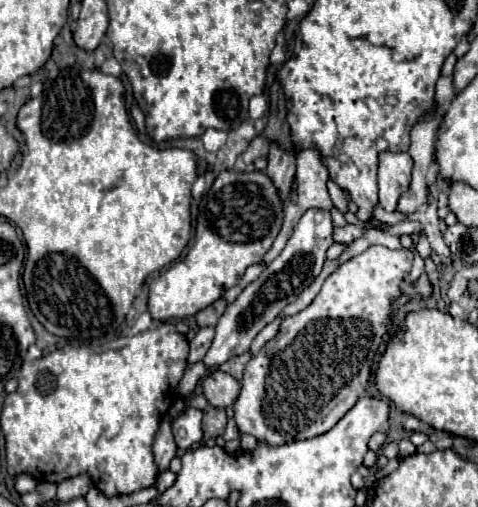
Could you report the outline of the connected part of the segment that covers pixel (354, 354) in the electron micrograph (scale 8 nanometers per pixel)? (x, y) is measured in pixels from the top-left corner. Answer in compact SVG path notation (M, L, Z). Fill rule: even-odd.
M369 246L363 254L341 264L305 310L285 318L279 334L245 366L241 394L233 406L239 432L251 434L267 446L283 446L285 442L309 440L331 430L365 394L373 356L387 332L391 302L401 294L399 286L411 272L411 262L413 252L407 248L389 250L385 246Z

